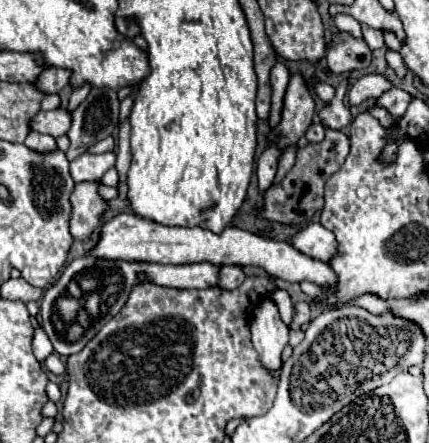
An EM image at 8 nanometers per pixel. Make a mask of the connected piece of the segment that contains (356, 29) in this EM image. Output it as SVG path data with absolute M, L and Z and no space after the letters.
M336 16L334 18L334 24L338 26L338 30L342 32L348 32L352 34L354 38L360 38L362 32L360 32L360 22L356 18L350 18L350 16Z

